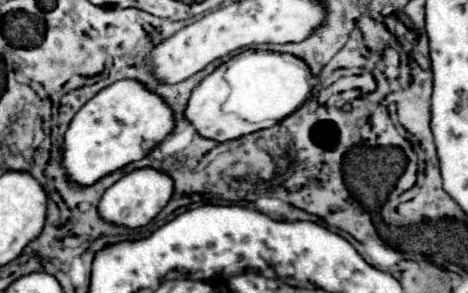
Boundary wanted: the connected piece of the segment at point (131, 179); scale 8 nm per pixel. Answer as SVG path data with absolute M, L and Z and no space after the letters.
M141 167L135 169L131 173L127 173L125 177L121 177L117 183L113 183L101 197L99 201L99 209L101 209L101 217L105 217L105 221L113 221L117 225L125 225L125 227L143 227L147 225L171 199L175 189L175 181L153 167Z

